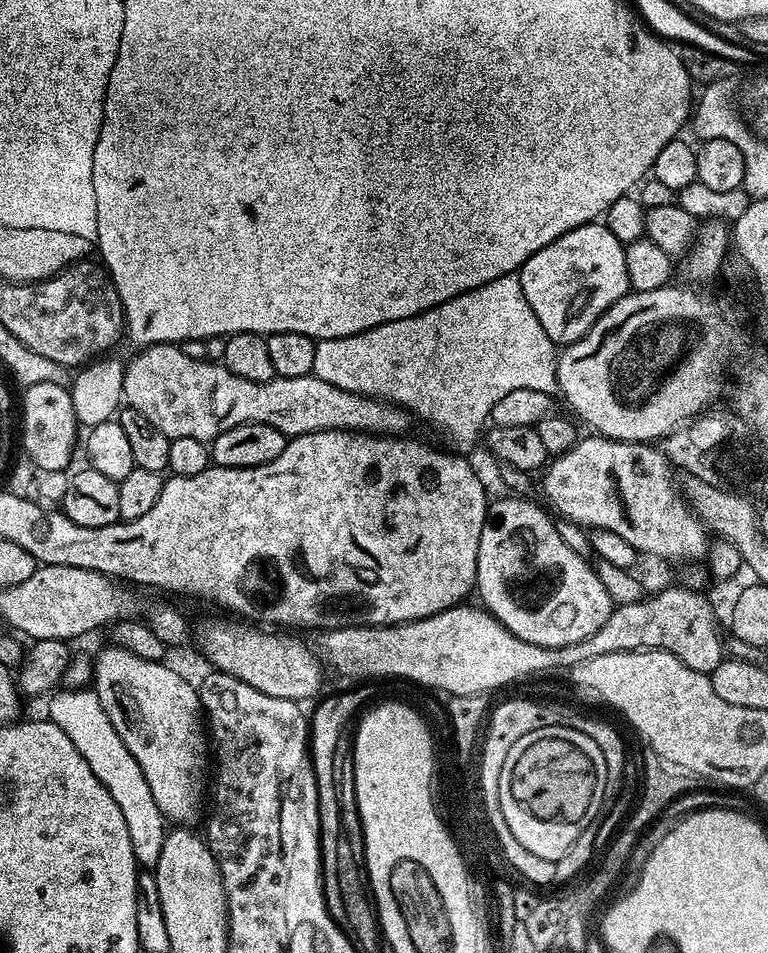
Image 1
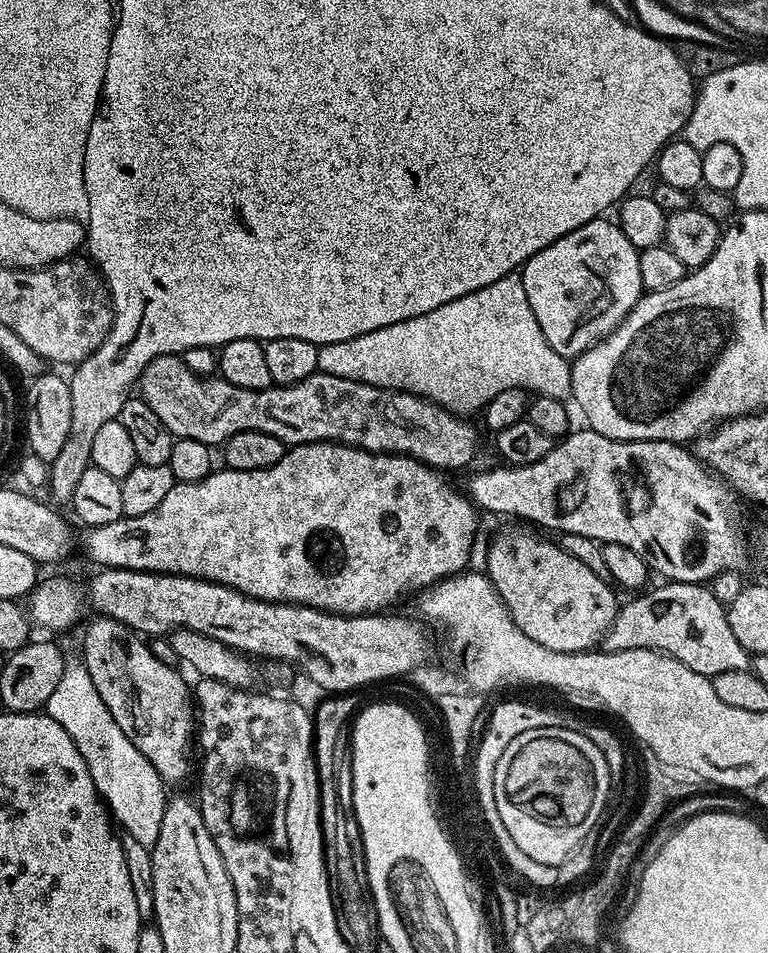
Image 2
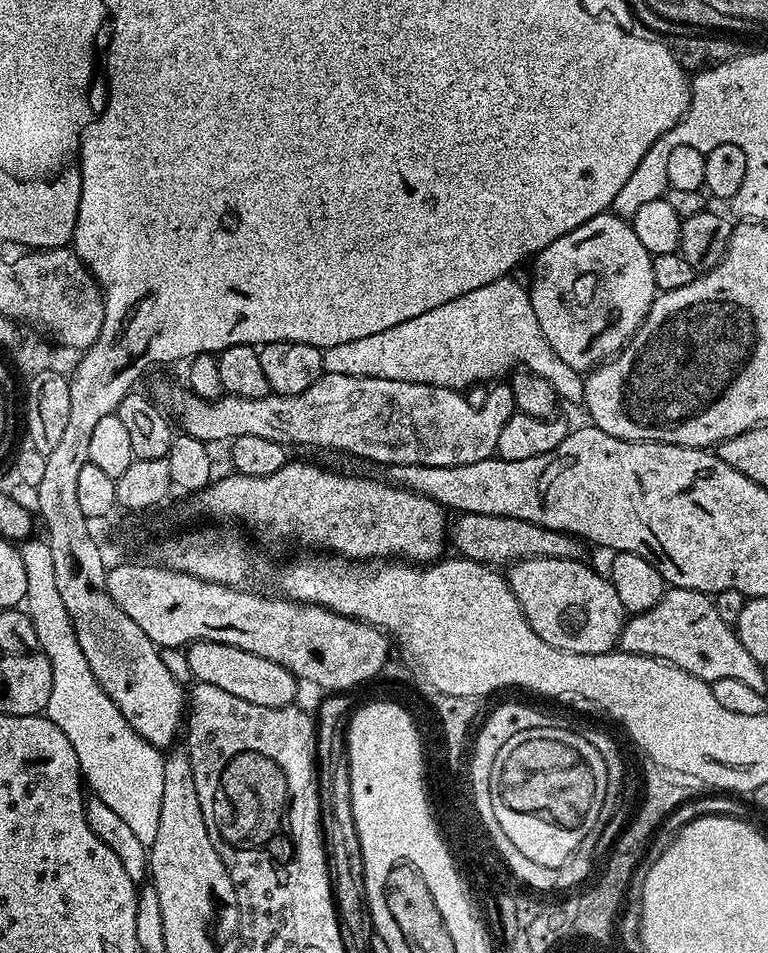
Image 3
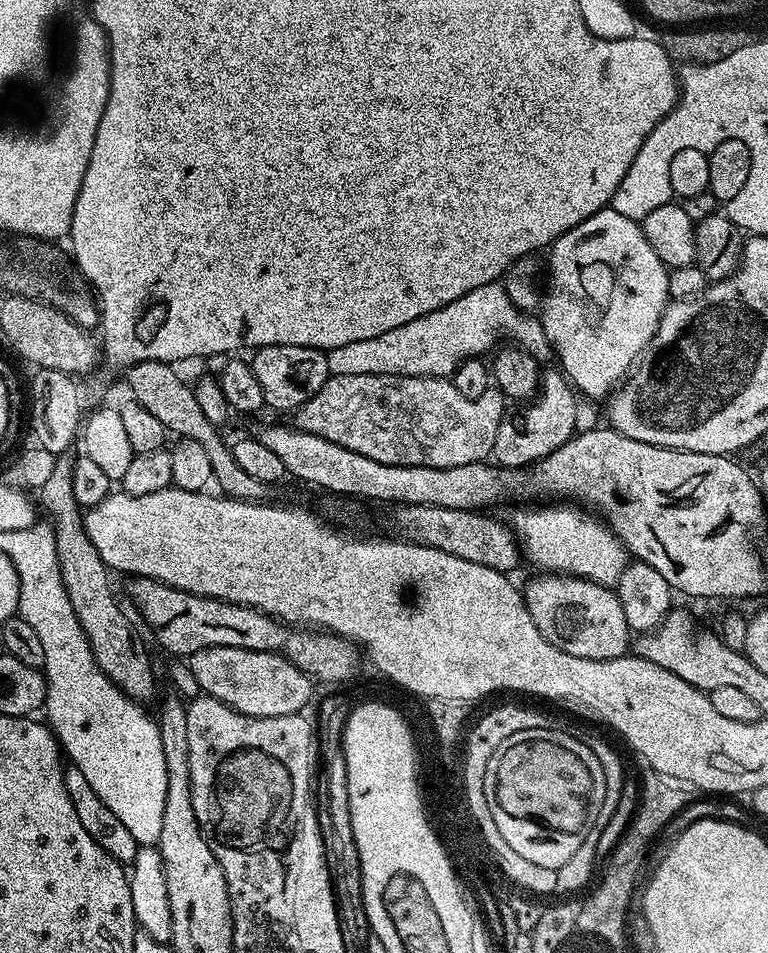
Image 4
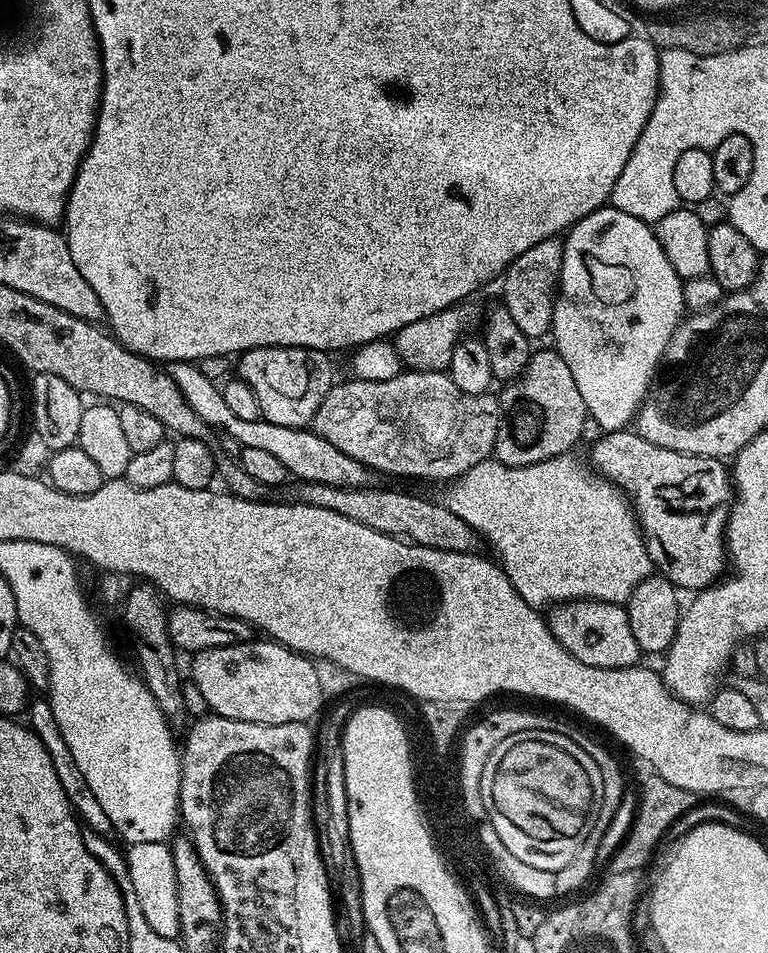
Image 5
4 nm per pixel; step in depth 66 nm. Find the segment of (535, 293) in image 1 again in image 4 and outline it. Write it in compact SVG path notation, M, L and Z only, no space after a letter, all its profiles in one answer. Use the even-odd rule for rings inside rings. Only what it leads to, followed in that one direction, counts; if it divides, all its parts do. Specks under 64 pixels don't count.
M611 206L561 234L550 245L548 254L539 322L546 330L555 359L560 359L559 367L569 381L576 383L579 395L593 402L603 401L631 373L654 338L658 322L670 303L669 269L664 267L658 254L654 254L650 242L646 242L643 227L618 214Z

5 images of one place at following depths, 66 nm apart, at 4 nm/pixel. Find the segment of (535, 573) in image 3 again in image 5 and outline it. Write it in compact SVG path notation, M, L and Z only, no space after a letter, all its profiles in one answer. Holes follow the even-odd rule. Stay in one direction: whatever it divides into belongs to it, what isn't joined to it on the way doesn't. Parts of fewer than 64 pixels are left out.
M570 600L555 605L547 613L546 623L557 642L586 666L630 668L641 663L642 653L634 642L634 630L630 630L627 607L601 600Z

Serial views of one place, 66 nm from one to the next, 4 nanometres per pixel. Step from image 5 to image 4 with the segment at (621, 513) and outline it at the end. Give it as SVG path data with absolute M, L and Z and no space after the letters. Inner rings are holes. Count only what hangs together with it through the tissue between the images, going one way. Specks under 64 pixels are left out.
M564 502L553 504L556 504L553 508L524 506L521 512L514 513L512 520L510 519L510 527L516 533L523 559L529 560L536 570L544 574L580 576L583 580L589 580L595 584L616 585L624 573L625 566L630 563L630 553L622 541L615 536L603 519ZM568 520L577 520L582 527L589 528L596 536L590 537L588 541L576 540L576 532L568 528ZM575 559L584 560L584 568L576 564Z

